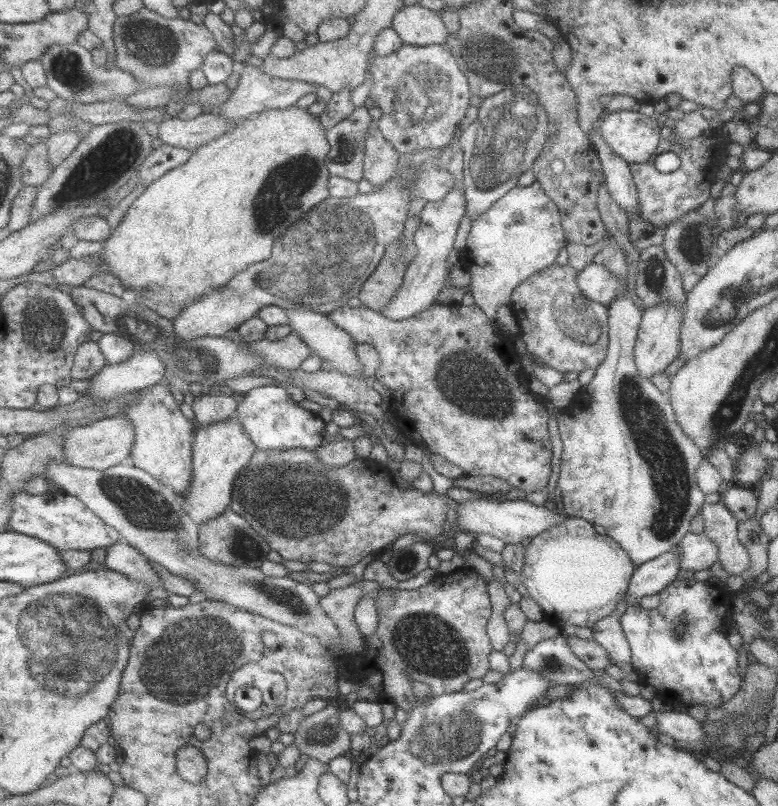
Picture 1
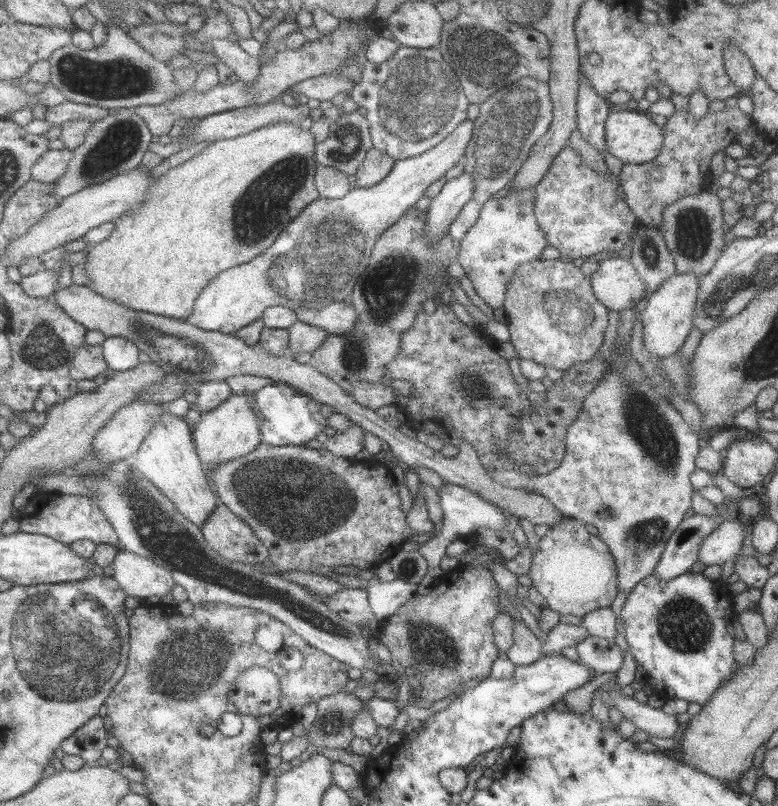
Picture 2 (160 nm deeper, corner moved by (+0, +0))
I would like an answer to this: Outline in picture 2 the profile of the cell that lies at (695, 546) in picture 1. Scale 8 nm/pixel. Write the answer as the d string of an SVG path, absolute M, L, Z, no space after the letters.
M724 520L703 539L697 554L698 561L705 566L712 564L720 566L727 560L734 561L744 539L745 534L741 523Z

